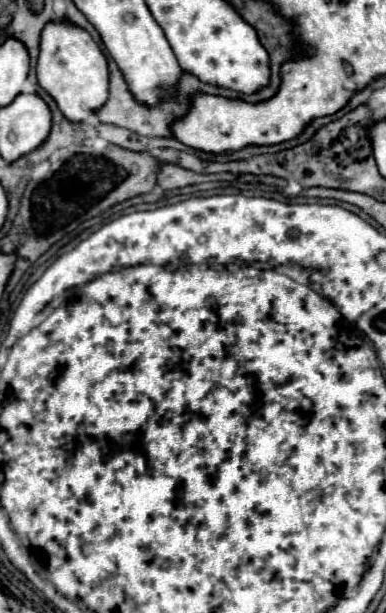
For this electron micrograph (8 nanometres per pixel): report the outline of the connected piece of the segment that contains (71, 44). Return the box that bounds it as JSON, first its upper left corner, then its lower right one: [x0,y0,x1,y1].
[38,21,108,121]

